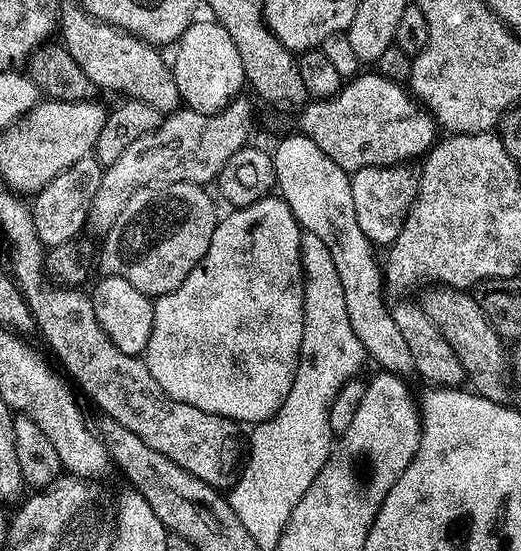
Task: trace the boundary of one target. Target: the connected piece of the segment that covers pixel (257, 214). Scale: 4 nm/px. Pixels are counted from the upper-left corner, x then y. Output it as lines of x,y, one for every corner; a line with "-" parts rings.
270,196
250,206
238,206
228,211
230,214
220,219
211,236
211,244
207,252
191,272
187,272
187,280
166,294
156,295
153,304
153,327
151,340
147,340
143,360
147,364
147,372
155,376
155,384
167,392
175,400
183,404
191,404
191,408
199,408
199,412
211,412
215,416
230,418
238,424
256,424
274,418
287,400
287,392
291,392
291,384
295,384
295,372
299,368
299,352
303,344
303,300
305,299
305,275
301,272
301,225
295,220
291,208
280,196

